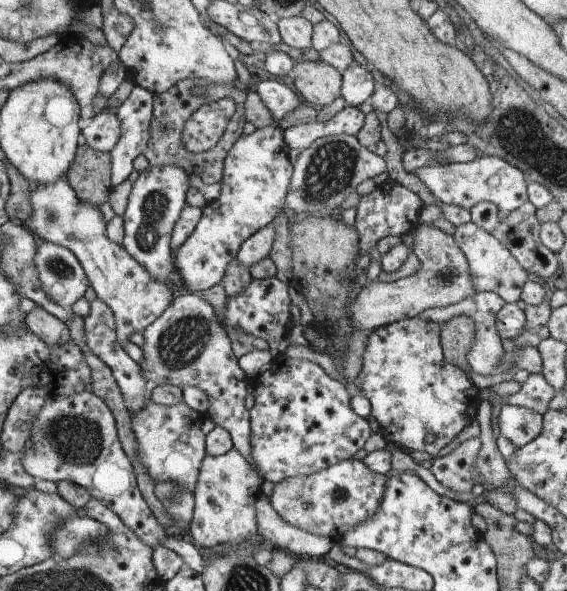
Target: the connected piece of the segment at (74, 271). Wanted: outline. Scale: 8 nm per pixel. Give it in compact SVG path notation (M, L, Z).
M39 241L35 264L37 264L42 286L51 297L51 300L65 308L71 308L72 304L83 297L85 290L89 288L90 282L86 277L82 264L77 260L75 253L64 246Z

